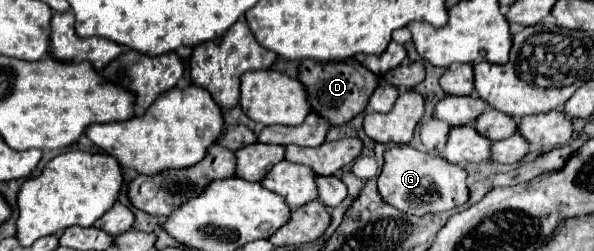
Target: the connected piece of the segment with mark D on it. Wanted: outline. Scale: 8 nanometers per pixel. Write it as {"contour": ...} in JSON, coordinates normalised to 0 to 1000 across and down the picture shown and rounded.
{"contour":[[[512,239],[502,271],[502,319],[508,327],[525,446],[545,470],[556,502],[576,502],[589,486],[596,462],[609,454],[620,422],[620,390],[636,343],[636,303],[623,279],[609,271],[599,239],[586,247],[559,247],[559,255],[535,255],[529,239]]]}

